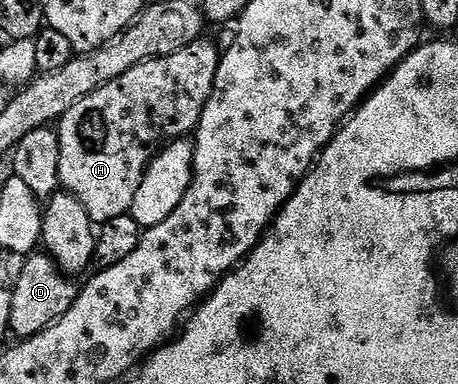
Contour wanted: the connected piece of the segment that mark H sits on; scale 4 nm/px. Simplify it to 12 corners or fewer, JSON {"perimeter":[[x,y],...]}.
{"perimeter":[[221,48],[134,65],[60,118],[60,186],[93,224],[195,132]]}

